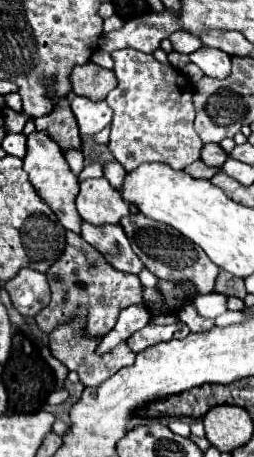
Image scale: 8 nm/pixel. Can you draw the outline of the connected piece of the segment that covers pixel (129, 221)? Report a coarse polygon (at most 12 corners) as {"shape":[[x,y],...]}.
{"shape":[[142,213],[120,225],[158,279],[214,291],[220,269],[174,227]]}

